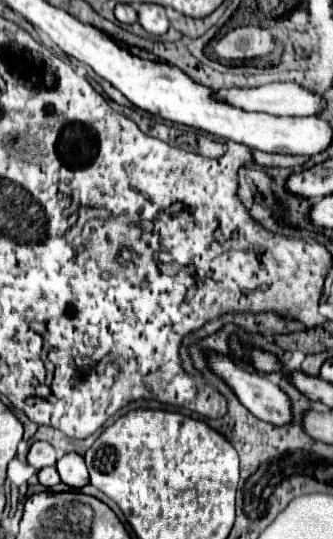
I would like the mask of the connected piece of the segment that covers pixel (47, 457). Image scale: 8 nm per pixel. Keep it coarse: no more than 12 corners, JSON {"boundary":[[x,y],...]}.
{"boundary":[[35,441],[27,461],[39,471],[55,465],[57,453],[47,441]]}

